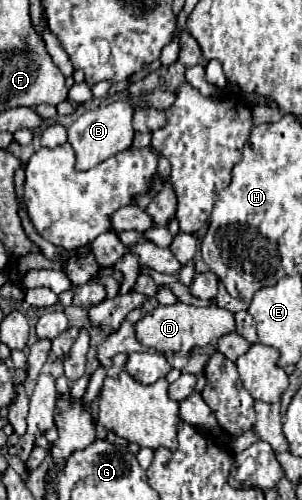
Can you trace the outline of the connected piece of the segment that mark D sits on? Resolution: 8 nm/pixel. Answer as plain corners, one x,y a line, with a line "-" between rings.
177,301
175,305
159,305
145,317
141,317
135,325
135,337
139,343
145,347
153,347
159,353
189,353
193,347
207,347
215,343
219,337
225,333
235,331
235,319
233,313
227,309
221,309
217,305
207,305
207,307
195,307
195,305
185,305

